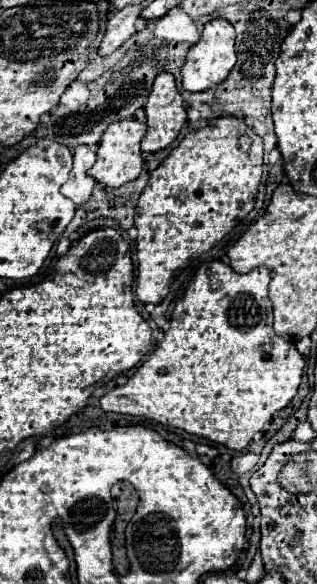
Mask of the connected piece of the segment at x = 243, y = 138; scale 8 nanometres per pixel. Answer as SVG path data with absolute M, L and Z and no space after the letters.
M227 115L227 117L219 117L219 119L211 121L209 125L201 127L201 129L197 129L197 131L191 131L191 133L169 153L169 157L151 173L151 177L149 177L149 181L147 181L147 185L145 185L145 189L143 189L143 193L139 195L137 207L135 207L135 227L137 227L137 231L139 231L137 241L135 241L135 245L137 245L137 261L139 261L139 265L137 265L137 287L135 287L135 293L137 293L137 297L139 297L141 303L155 303L155 305L161 303L161 301L167 297L175 275L177 275L181 269L185 269L189 261L197 259L199 255L203 255L205 251L209 251L215 243L219 243L239 221L243 221L243 219L251 213L251 209L255 207L255 199L257 199L257 193L259 193L259 185L261 185L261 167L263 167L263 141L261 141L261 137L259 137L253 129L249 129L243 119L237 119L237 117Z

